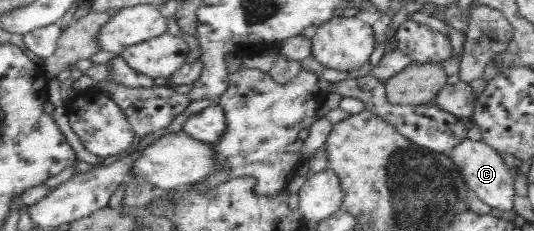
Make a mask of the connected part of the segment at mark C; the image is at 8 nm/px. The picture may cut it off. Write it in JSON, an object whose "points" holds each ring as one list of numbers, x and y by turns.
{"points":[[466,138,462,139,456,146,453,146,447,153,450,160,457,166,463,180,466,181,466,186,482,202,488,204,491,208,504,210,505,213,513,210,513,198,516,196,514,179,518,174,508,168,498,151,482,140,472,141]]}

